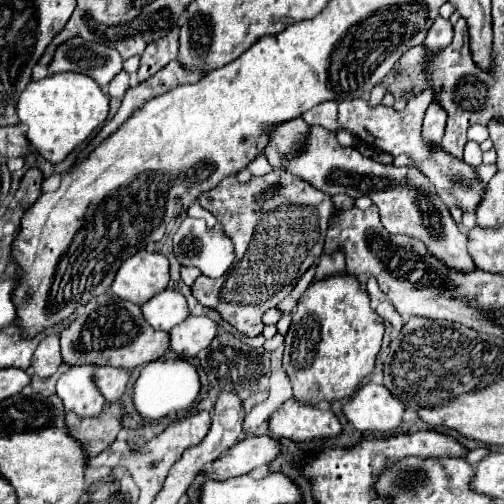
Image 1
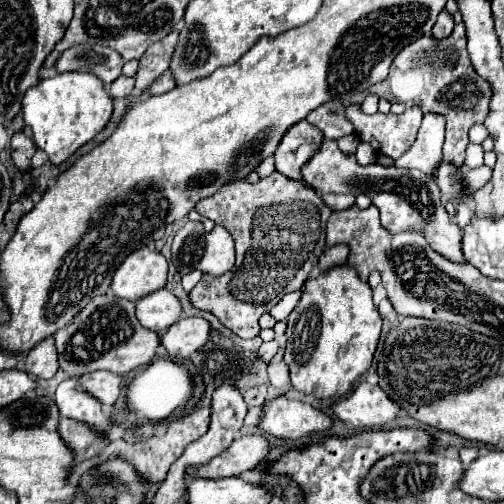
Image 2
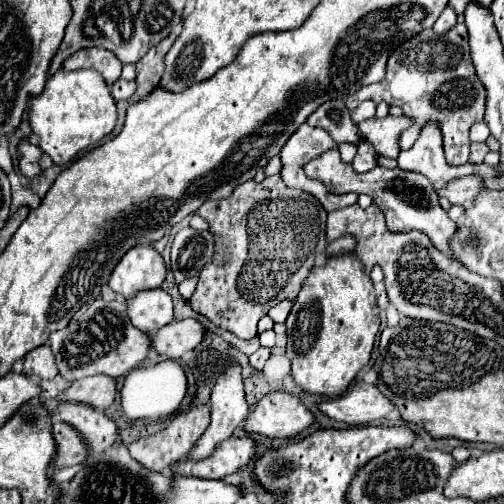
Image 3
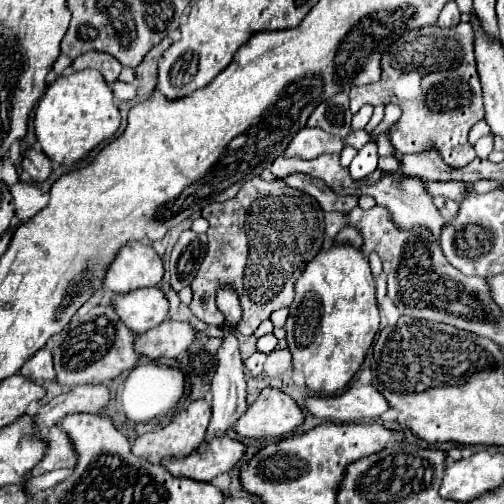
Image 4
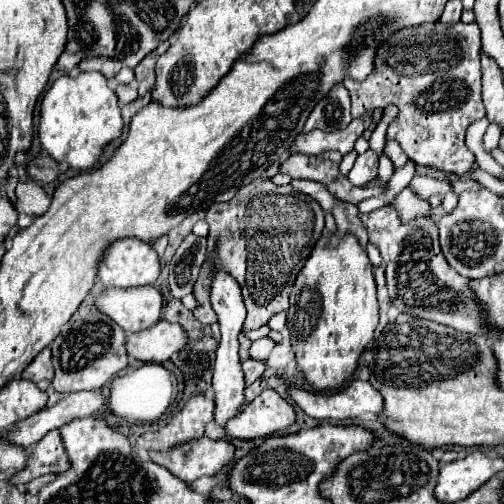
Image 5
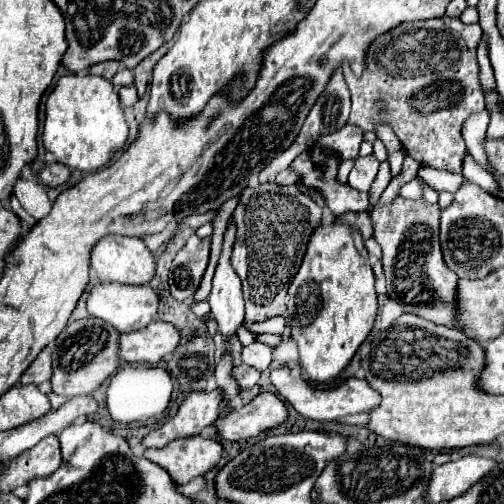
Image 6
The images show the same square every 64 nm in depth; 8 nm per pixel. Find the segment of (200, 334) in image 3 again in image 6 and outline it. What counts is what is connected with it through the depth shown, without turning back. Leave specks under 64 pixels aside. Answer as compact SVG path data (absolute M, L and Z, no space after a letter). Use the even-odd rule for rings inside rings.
M154 320L146 328L120 336L120 358L124 362L158 364L180 344L180 330L170 322Z

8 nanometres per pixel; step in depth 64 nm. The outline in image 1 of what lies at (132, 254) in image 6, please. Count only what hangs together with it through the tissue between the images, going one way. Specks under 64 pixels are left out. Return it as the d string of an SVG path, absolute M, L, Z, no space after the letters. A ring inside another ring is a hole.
M142 250L120 266L112 284L112 292L122 300L142 306L152 296L166 290L168 282L168 258L160 252Z

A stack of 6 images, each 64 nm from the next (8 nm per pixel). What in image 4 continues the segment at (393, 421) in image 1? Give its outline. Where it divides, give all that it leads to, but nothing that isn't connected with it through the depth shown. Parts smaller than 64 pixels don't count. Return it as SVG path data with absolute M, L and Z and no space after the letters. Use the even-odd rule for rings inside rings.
M354 382L346 392L338 396L308 398L306 406L314 416L338 422L378 418L390 408L386 398L374 386L362 382Z

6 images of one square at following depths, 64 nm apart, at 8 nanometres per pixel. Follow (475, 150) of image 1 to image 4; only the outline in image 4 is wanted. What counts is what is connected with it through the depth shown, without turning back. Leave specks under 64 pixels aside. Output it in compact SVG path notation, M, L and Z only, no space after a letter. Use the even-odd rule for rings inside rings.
M492 134L480 138L480 140L474 144L474 152L476 152L476 158L486 158L486 156L492 152Z

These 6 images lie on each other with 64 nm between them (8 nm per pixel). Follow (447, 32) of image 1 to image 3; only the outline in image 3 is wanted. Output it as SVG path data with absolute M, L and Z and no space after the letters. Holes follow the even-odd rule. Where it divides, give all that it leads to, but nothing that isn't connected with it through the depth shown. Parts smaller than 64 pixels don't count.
M446 6L444 12L440 14L440 18L436 20L434 30L436 30L436 32L448 32L448 30L454 28L454 26L456 26L456 14L454 14L454 10L452 10L450 6Z

